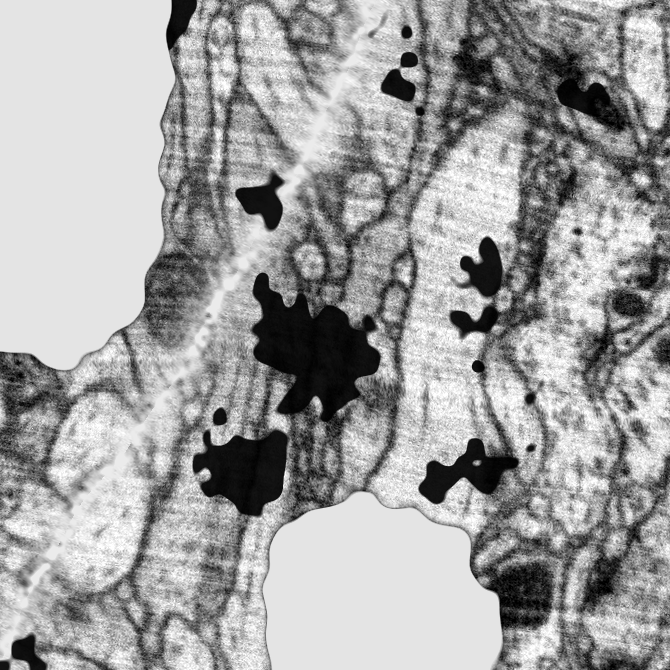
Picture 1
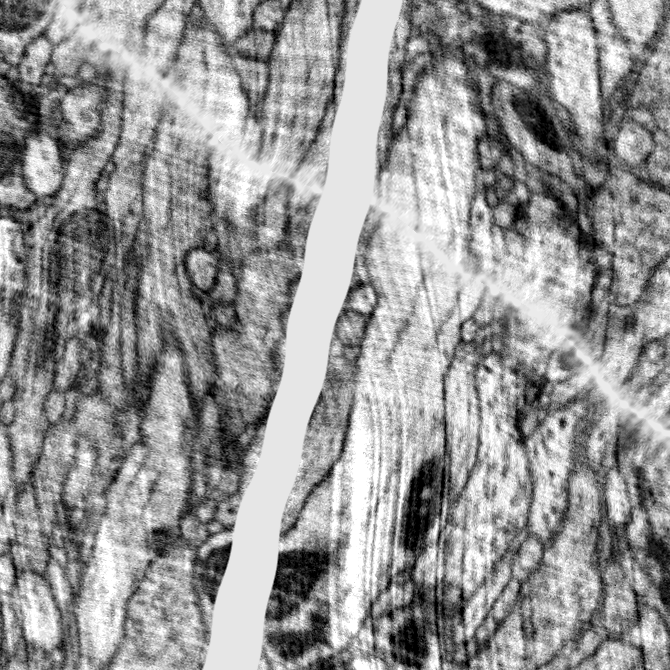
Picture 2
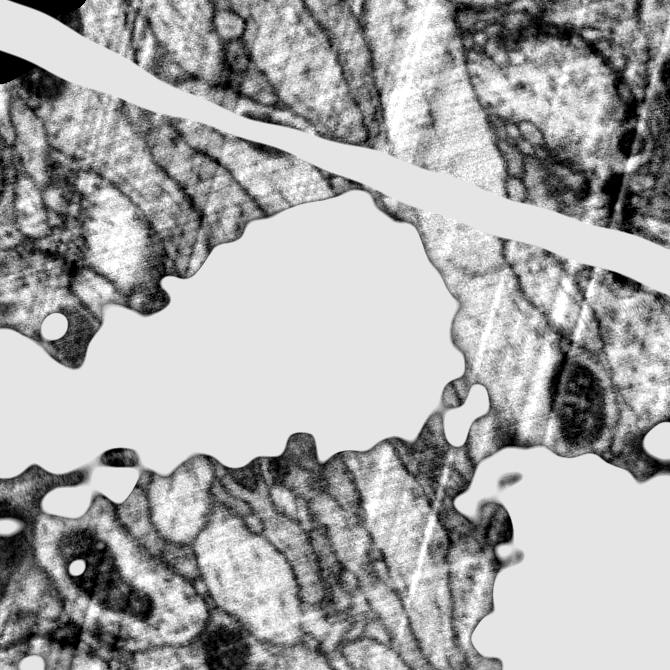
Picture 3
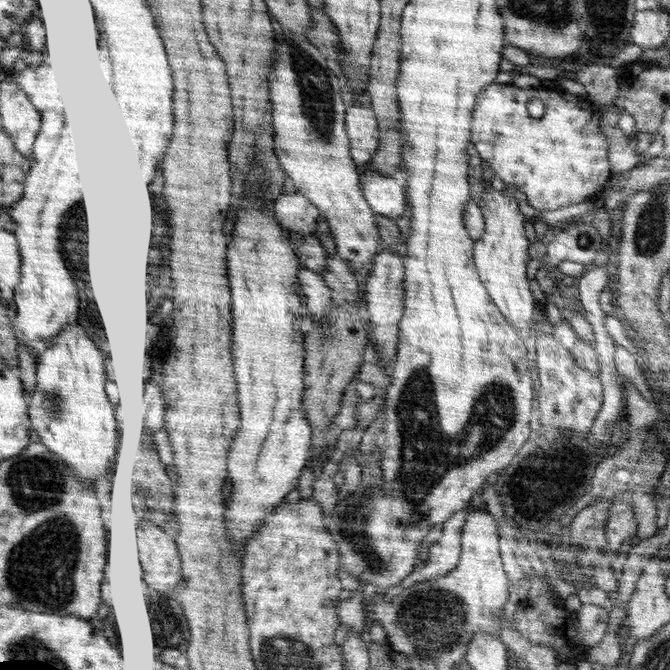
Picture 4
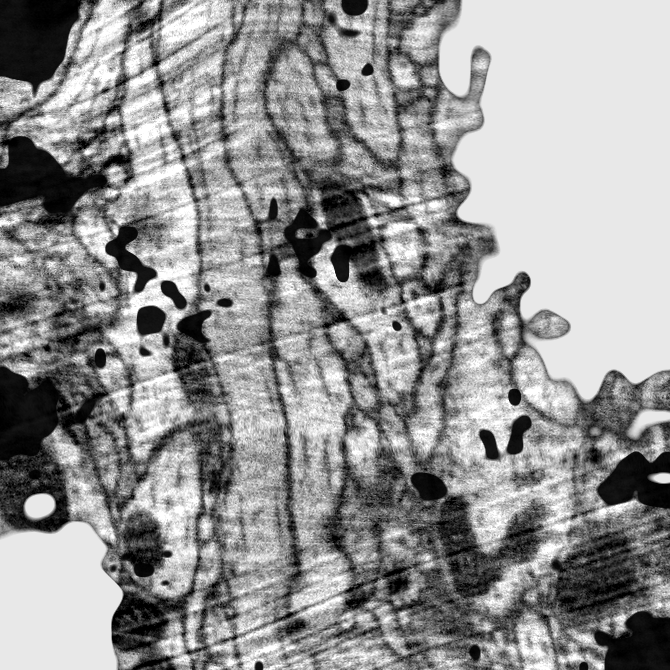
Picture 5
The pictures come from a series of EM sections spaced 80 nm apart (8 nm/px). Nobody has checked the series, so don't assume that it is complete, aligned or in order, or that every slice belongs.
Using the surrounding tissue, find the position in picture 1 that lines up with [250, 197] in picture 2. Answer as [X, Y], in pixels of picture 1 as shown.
[351, 172]

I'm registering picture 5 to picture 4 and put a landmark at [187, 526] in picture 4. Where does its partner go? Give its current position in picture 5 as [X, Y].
[249, 667]

